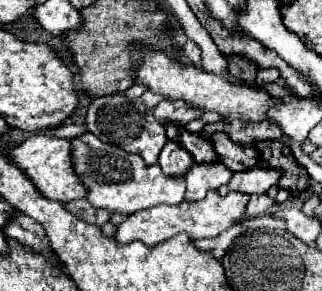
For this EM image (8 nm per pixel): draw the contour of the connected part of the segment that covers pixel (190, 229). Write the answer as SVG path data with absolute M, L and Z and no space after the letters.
M210 191L202 201L196 201L196 203L182 201L180 205L156 205L146 211L132 213L126 221L122 221L116 227L114 239L120 245L126 245L126 243L138 239L148 247L154 247L160 241L164 241L176 233L188 233L192 239L210 239L210 237L216 237L218 233L222 233L222 229L228 229L234 221L240 221L244 217L244 207L246 207L248 199L250 199L248 195L236 193L236 191L228 193L226 197L218 195L218 191Z

